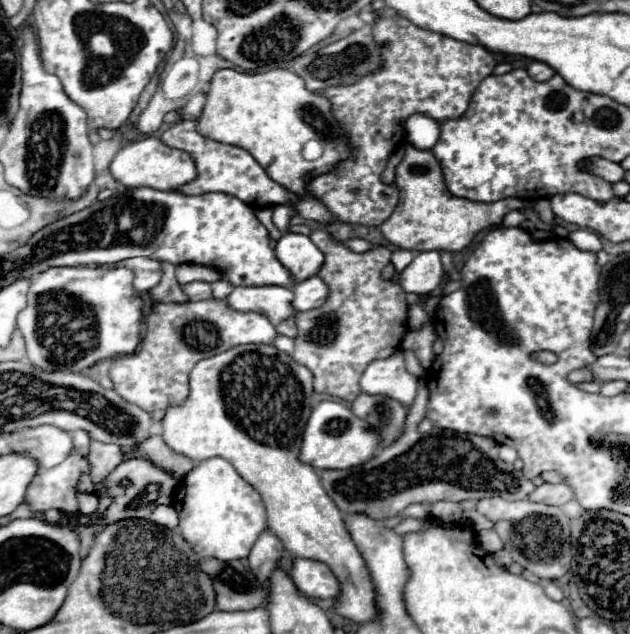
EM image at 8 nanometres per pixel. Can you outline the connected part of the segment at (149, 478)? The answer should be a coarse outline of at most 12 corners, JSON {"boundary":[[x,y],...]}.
{"boundary":[[128,458],[94,490],[110,496],[100,530],[148,518],[180,482],[144,458]]}

